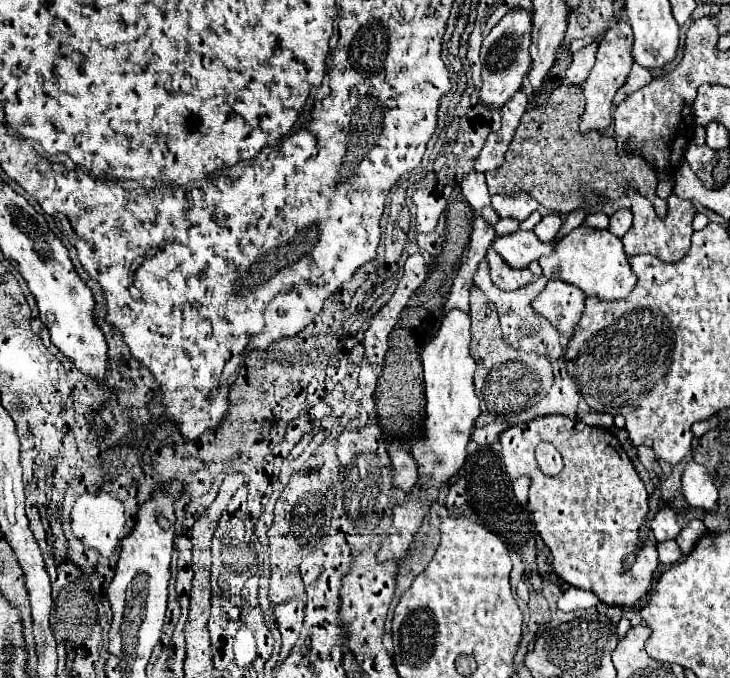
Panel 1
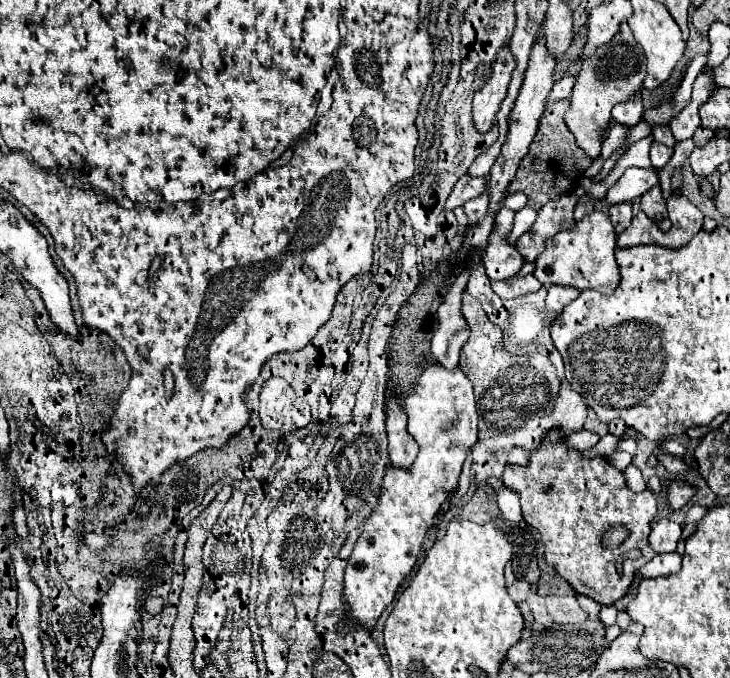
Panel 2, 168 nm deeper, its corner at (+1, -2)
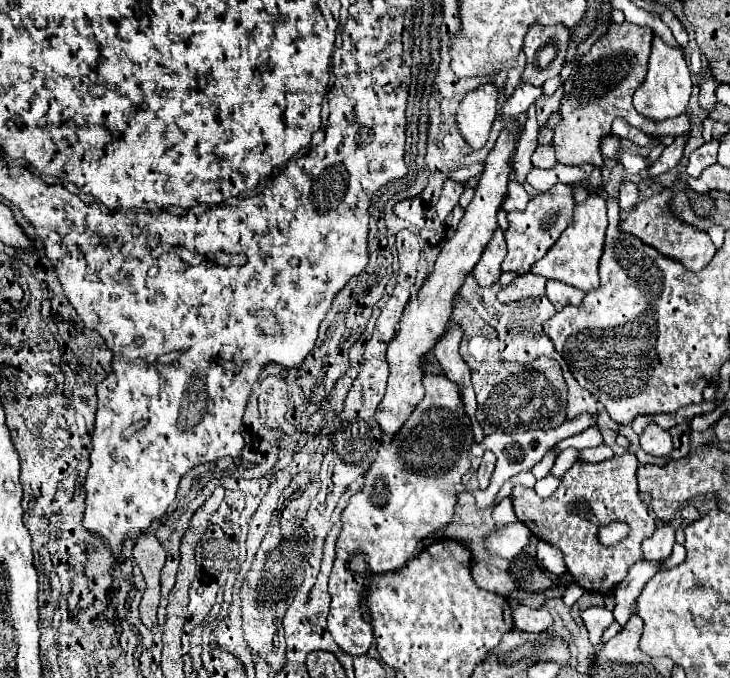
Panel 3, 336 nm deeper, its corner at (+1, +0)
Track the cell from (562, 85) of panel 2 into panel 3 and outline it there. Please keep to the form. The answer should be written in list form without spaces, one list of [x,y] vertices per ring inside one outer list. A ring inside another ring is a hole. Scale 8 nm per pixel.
[[[559,87],[553,95],[541,95],[541,97],[535,101],[535,107],[537,107],[537,121],[539,121],[541,127],[543,127],[543,125],[547,123],[547,119],[559,109],[561,97],[563,97],[563,87]]]

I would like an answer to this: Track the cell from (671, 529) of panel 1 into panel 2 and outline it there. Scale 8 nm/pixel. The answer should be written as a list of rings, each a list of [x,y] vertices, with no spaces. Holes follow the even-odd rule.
[[[661,519],[653,525],[649,535],[649,545],[655,553],[671,553],[677,549],[677,541],[681,537],[681,525],[671,519]]]

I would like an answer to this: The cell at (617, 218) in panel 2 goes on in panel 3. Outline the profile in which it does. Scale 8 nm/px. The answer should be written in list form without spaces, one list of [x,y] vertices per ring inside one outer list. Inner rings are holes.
[[[625,181],[621,185],[621,195],[619,195],[619,207],[621,207],[621,211],[631,211],[637,201],[639,201],[639,189],[637,189],[637,185],[631,183],[631,181]]]

